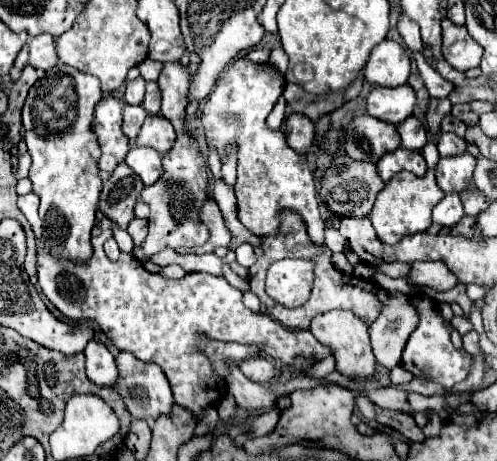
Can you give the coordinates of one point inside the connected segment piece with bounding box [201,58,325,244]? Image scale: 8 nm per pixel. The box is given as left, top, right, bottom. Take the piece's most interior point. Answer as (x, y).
(270, 176)

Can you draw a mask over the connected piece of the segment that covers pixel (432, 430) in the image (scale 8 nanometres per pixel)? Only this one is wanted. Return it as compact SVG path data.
M431 410L431 412L429 412L429 420L427 420L425 428L423 428L423 434L425 434L427 438L429 438L429 436L437 436L437 434L439 434L439 428L441 428L441 418L439 418L439 414L437 414L435 410Z

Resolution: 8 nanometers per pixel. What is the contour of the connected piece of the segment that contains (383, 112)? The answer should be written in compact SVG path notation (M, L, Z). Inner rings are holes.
M409 84L397 88L383 88L371 86L367 96L367 114L383 120L383 122L403 122L409 114L413 114L415 106L415 92Z

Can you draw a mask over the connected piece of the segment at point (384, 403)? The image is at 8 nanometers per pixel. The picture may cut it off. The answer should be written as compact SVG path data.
M365 388L363 394L375 402L379 408L389 408L389 410L403 410L409 412L407 406L407 392L399 390L399 388Z

